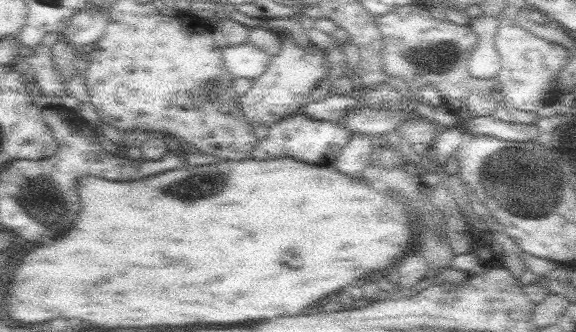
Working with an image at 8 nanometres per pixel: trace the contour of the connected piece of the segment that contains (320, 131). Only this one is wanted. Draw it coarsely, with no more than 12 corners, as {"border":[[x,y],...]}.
{"border":[[298,111],[271,125],[252,157],[333,165],[352,132]]}

